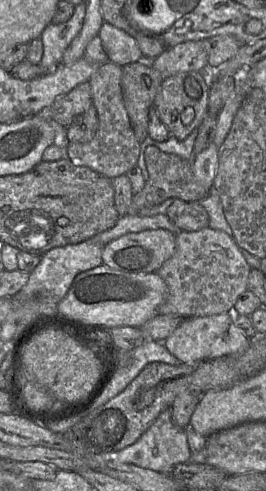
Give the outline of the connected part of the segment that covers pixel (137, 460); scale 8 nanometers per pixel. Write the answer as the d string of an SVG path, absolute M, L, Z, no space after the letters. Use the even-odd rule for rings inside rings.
M172 408L164 409L152 425L132 445L114 452L99 454L106 461L128 463L161 473L169 473L174 466L191 461L188 428L177 426L172 419Z

